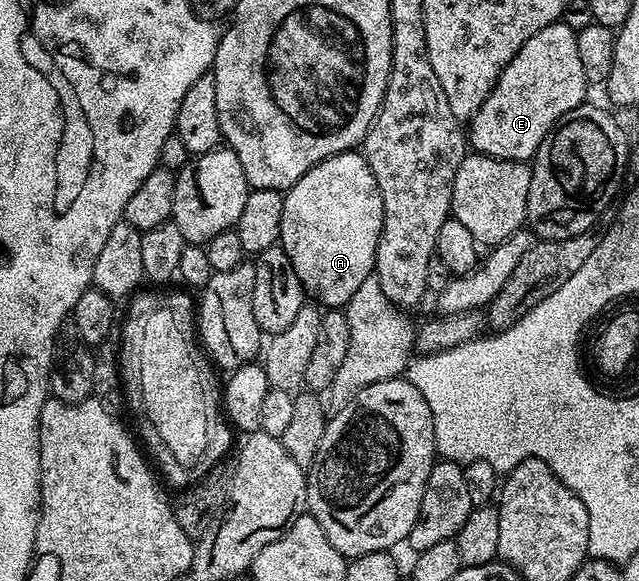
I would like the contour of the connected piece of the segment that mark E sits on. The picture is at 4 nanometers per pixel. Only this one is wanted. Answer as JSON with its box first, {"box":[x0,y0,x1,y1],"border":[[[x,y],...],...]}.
{"box":[466,20,590,162],"border":[[[559,20],[550,27],[542,27],[542,31],[530,35],[530,39],[522,43],[522,51],[510,59],[486,103],[482,103],[467,122],[466,141],[475,152],[503,161],[531,162],[542,139],[546,139],[562,115],[585,104],[587,97],[584,96],[590,83],[582,72],[578,56],[577,30],[564,24]]]}

